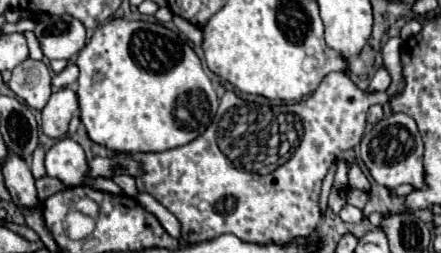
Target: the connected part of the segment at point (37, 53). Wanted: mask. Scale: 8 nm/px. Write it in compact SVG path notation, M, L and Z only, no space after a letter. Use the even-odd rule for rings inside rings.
M27 31L24 32L26 37L28 47L29 47L29 57L34 60L42 60L44 57L40 43L33 32Z

